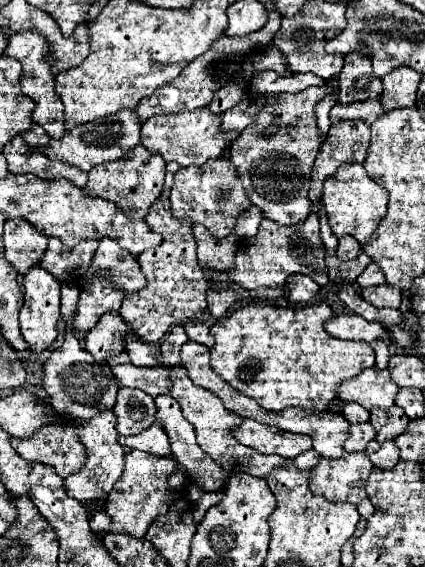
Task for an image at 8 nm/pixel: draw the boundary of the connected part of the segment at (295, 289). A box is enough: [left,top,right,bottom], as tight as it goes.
[286,274,318,302]

